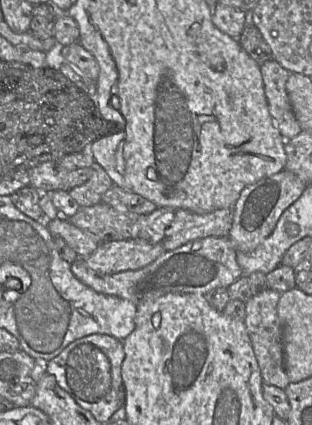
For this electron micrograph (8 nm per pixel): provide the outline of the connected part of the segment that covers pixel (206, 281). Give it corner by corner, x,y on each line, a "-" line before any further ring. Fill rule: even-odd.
217,236
196,239
174,250
164,251
152,263
138,270
101,275
90,269
83,258
78,258
71,264
71,272
80,282
94,291
127,299
135,305
168,293
205,295
214,288
228,288
242,276
236,250
227,237

